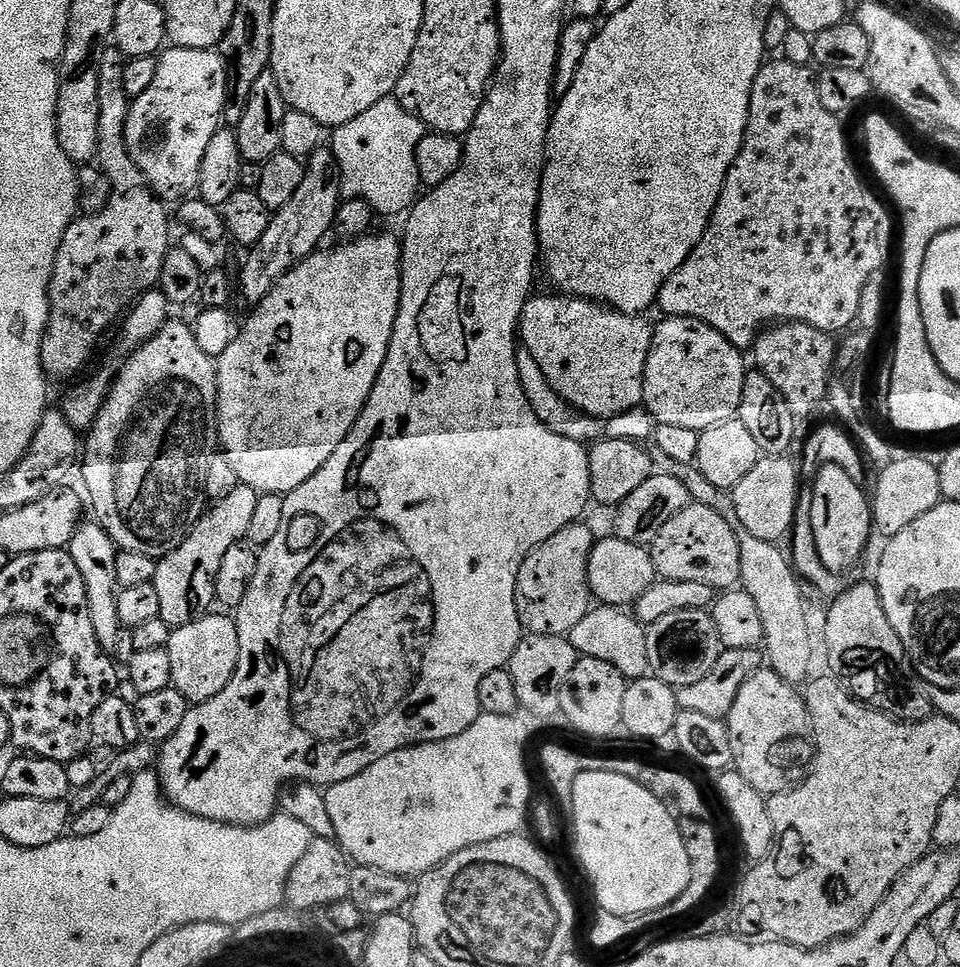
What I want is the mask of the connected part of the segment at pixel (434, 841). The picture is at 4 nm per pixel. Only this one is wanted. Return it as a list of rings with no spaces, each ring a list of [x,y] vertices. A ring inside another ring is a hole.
[[[485,712],[470,726],[470,730],[462,730],[454,738],[446,738],[429,744],[415,744],[412,748],[403,748],[394,754],[386,754],[374,766],[366,766],[362,774],[354,778],[346,778],[346,782],[331,785],[324,792],[326,798],[326,811],[330,813],[330,822],[334,822],[334,839],[344,849],[349,861],[356,864],[374,866],[378,870],[386,870],[390,874],[419,878],[425,872],[447,862],[451,856],[466,850],[470,846],[478,846],[482,842],[497,840],[503,836],[519,833],[528,816],[528,799],[532,796],[532,784],[528,781],[528,764],[524,761],[524,747],[528,744],[528,728],[519,720],[519,715],[503,716]]]

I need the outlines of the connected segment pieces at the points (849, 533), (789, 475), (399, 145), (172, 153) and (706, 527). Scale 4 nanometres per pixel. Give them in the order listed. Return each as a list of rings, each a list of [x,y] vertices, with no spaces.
[[[837,464],[824,466],[814,482],[814,506],[810,513],[810,522],[814,522],[814,542],[818,542],[818,554],[824,565],[837,574],[848,574],[859,562],[868,539],[874,536],[870,496],[860,487],[861,481],[850,478],[850,474]]]
[[[787,455],[764,456],[738,482],[738,486],[731,489],[734,509],[738,514],[738,522],[754,534],[754,538],[762,538],[769,542],[780,542],[787,537],[792,530],[792,523],[796,521],[796,499],[800,497],[800,482],[798,479],[797,465],[788,461]]]
[[[394,98],[370,106],[370,110],[366,110],[366,114],[358,114],[358,118],[335,129],[330,136],[330,147],[340,167],[340,187],[343,195],[364,200],[367,204],[372,205],[373,213],[380,215],[381,212],[381,217],[384,218],[399,217],[401,214],[407,213],[416,203],[418,193],[422,188],[416,151],[425,134],[426,129],[421,120],[414,114],[410,114]]]
[[[172,46],[159,53],[158,74],[154,74],[154,83],[131,101],[124,141],[126,150],[130,150],[130,158],[134,158],[134,166],[142,170],[146,182],[161,200],[180,202],[191,197],[199,189],[202,157],[206,155],[206,146],[210,146],[210,138],[214,138],[214,134],[222,127],[226,101],[228,67],[220,57],[219,51]]]
[[[690,502],[666,526],[650,546],[657,577],[674,582],[703,582],[717,590],[740,584],[740,544],[737,531],[710,506]]]

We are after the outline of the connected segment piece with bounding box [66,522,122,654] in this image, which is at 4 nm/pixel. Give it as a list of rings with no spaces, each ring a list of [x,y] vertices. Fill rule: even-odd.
[[[99,522],[81,523],[74,538],[69,542],[66,551],[74,558],[78,566],[78,574],[82,574],[82,582],[86,582],[86,594],[90,606],[90,622],[94,622],[94,634],[98,638],[101,649],[112,654],[118,646],[118,634],[122,630],[118,618],[118,562],[116,544],[110,538],[110,534]]]

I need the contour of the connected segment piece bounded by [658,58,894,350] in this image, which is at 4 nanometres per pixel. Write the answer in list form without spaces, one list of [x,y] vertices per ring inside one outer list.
[[[777,58],[777,60],[769,59],[760,68],[760,73],[758,78],[754,78],[754,90],[750,90],[750,114],[748,115],[748,125],[746,126],[746,134],[744,135],[744,145],[742,150],[738,154],[738,158],[734,162],[734,166],[730,170],[730,174],[726,178],[726,182],[722,186],[722,194],[718,198],[718,206],[714,210],[714,214],[710,218],[710,222],[706,226],[706,234],[702,234],[702,238],[698,242],[698,246],[694,246],[694,250],[690,254],[690,258],[686,258],[686,262],[680,267],[675,274],[670,277],[667,282],[662,286],[660,291],[660,299],[658,301],[658,308],[664,311],[663,315],[665,317],[669,316],[685,316],[686,318],[694,318],[695,320],[701,320],[710,325],[714,330],[718,330],[718,334],[725,336],[727,340],[731,342],[734,347],[741,350],[748,350],[753,347],[756,343],[757,336],[764,331],[765,328],[775,325],[777,322],[795,322],[798,324],[809,324],[814,326],[818,330],[829,334],[837,334],[843,328],[848,328],[851,324],[855,325],[857,323],[858,317],[860,315],[860,303],[862,302],[862,294],[864,293],[864,288],[877,274],[884,268],[884,263],[888,260],[888,251],[893,251],[894,248],[894,220],[888,217],[888,212],[884,209],[884,204],[867,188],[866,185],[860,181],[860,176],[856,173],[856,168],[852,165],[852,156],[848,153],[848,136],[844,133],[844,128],[840,123],[842,123],[841,117],[835,116],[830,110],[826,110],[826,106],[822,106],[822,98],[820,97],[820,86],[818,83],[817,73],[806,64],[795,64],[789,60],[783,58]]]

